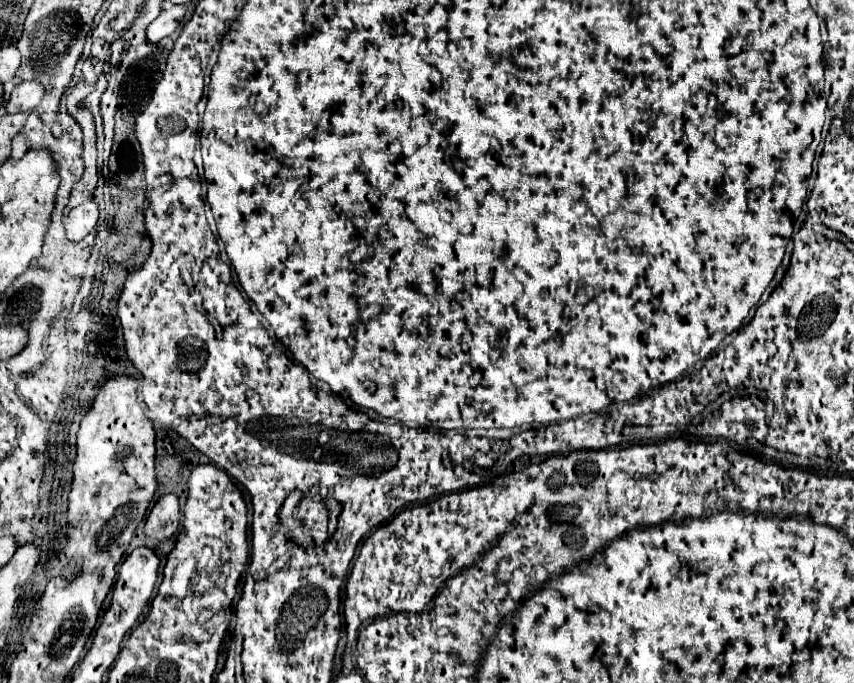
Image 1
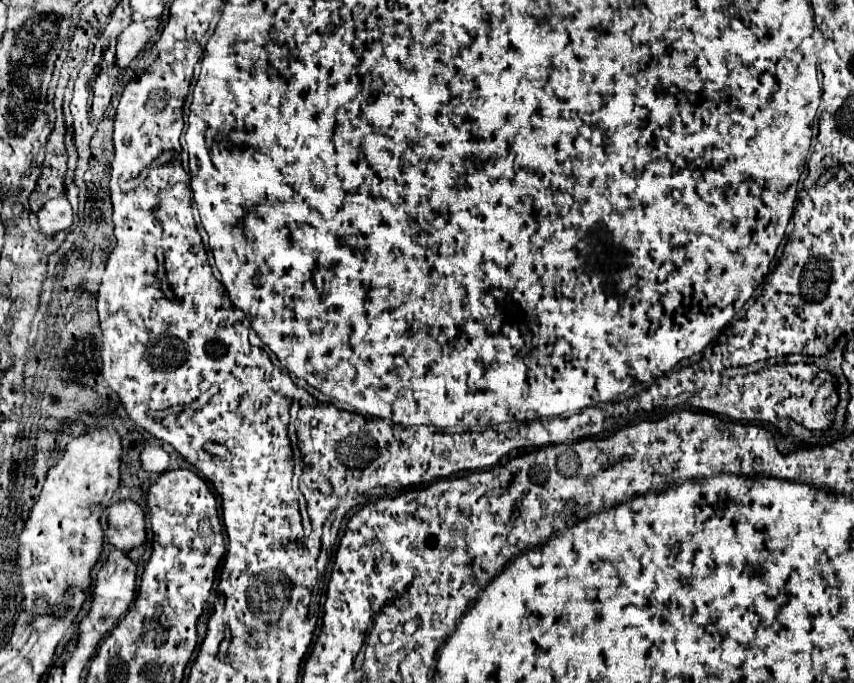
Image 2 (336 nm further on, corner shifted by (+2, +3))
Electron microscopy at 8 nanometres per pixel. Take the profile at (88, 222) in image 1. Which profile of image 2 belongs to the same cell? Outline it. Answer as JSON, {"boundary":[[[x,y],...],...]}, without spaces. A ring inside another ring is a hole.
{"boundary":[[[64,195],[46,201],[38,211],[38,225],[44,235],[54,235],[58,231],[70,229],[74,221],[72,207]]]}

